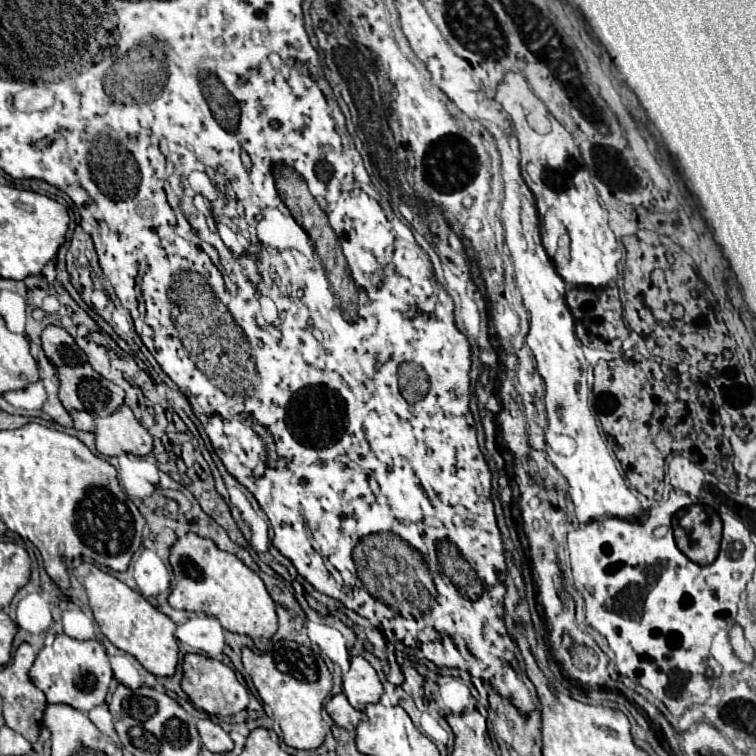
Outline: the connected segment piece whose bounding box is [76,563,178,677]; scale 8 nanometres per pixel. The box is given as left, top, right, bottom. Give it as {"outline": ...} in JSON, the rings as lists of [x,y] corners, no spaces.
{"outline":[[[82,563],[76,569],[78,581],[86,587],[94,619],[104,633],[104,637],[118,649],[130,653],[138,663],[156,677],[172,677],[178,663],[178,643],[174,637],[176,625],[170,617],[152,607],[140,593],[132,591],[128,585],[116,577],[100,571],[96,565]]]}

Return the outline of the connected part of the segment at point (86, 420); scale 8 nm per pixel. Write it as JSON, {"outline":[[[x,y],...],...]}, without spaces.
{"outline":[[[72,411],[72,419],[74,419],[74,427],[76,429],[94,433],[94,417],[88,415],[86,411]]]}

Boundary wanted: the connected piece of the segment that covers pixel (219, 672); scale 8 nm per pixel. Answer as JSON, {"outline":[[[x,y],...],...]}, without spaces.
{"outline":[[[186,655],[184,657],[184,677],[182,677],[182,689],[184,693],[190,697],[190,701],[196,705],[196,709],[202,709],[206,711],[208,715],[216,715],[216,717],[234,717],[238,715],[240,711],[246,709],[248,705],[248,691],[246,687],[236,679],[236,673],[216,661],[216,659],[210,659],[206,655]]]}

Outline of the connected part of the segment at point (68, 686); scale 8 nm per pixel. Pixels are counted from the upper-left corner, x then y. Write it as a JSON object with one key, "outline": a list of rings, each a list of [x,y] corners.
{"outline":[[[60,633],[50,647],[44,647],[38,653],[30,669],[30,679],[40,691],[44,691],[48,703],[64,703],[78,711],[90,711],[104,703],[112,681],[112,669],[100,641],[78,641]]]}

